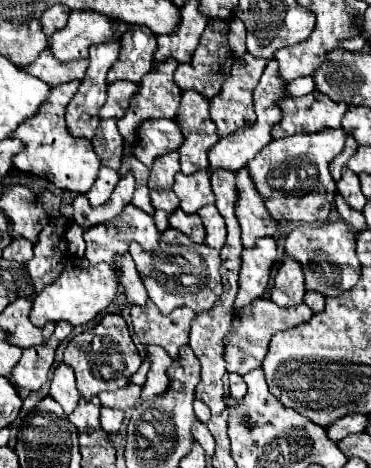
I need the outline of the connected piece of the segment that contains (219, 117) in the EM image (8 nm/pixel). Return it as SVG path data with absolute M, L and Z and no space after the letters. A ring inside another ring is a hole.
M244 54L242 58L236 58L232 64L232 72L226 78L226 82L222 84L222 90L218 96L214 96L210 100L210 116L218 128L220 136L228 136L230 132L236 132L240 126L252 124L256 120L256 112L254 112L254 100L252 100L252 92L262 76L262 70L266 66L266 60L254 58L252 54Z

